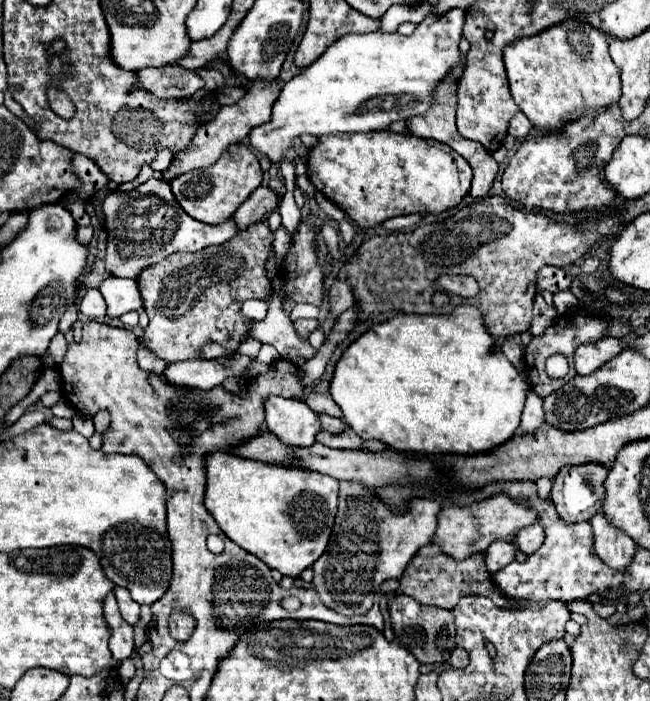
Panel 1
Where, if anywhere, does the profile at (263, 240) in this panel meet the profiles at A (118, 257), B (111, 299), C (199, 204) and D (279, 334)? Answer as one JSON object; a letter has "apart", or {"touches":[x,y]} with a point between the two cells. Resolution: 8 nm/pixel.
{"A":{"touches":[185,252]},"B":{"touches":[139,292]},"C":"apart","D":{"touches":[250,328]}}

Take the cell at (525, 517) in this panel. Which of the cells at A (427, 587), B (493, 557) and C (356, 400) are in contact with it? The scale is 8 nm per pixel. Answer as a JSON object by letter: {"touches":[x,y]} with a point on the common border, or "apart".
{"A":{"touches":[452,556]},"B":{"touches":[499,539]},"C":"apart"}

